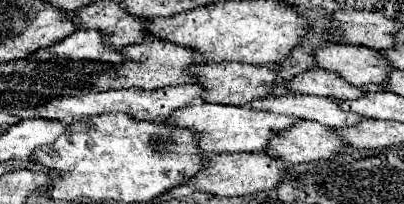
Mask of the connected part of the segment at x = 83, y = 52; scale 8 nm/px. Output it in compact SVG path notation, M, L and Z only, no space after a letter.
M77 30L75 34L67 36L65 40L57 42L55 46L41 48L35 54L31 54L35 60L53 60L53 58L65 58L65 60L95 60L95 62L109 62L109 64L121 64L123 54L115 50L113 46L103 46L103 34L99 30Z

